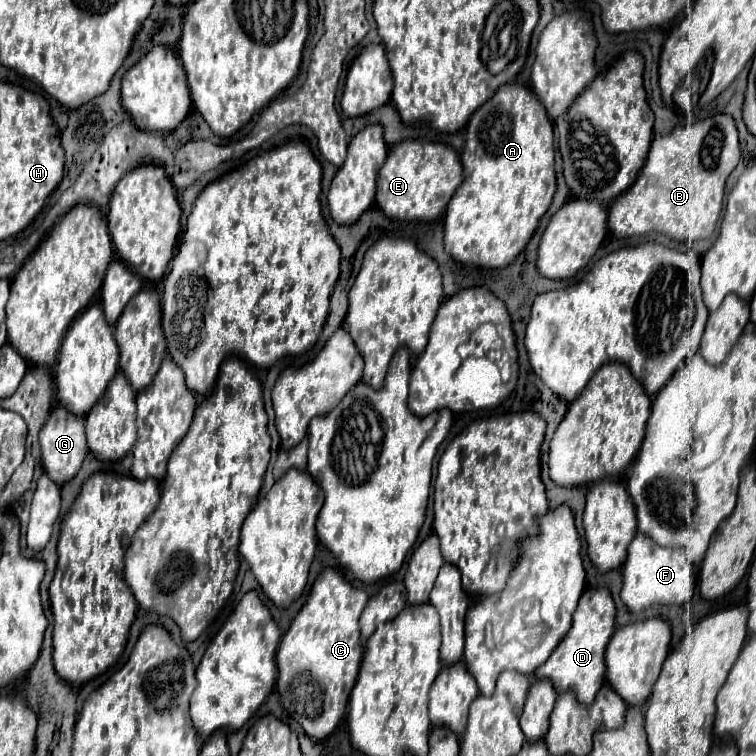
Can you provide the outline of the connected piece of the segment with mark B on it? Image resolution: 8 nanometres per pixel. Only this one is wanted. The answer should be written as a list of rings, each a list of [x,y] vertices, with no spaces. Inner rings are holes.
[[[716,114],[692,126],[676,128],[666,136],[656,136],[650,146],[648,160],[642,172],[638,174],[638,180],[628,188],[628,192],[624,192],[612,202],[608,214],[608,230],[616,238],[632,238],[632,236],[644,236],[656,232],[688,244],[702,238],[710,238],[716,228],[718,216],[722,212],[726,178],[736,168],[738,160],[740,160],[738,130],[734,118],[728,114]]]

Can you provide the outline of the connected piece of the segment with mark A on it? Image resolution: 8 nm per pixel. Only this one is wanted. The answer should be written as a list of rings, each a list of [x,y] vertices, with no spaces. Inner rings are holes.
[[[504,84],[466,126],[464,182],[444,216],[444,246],[464,266],[506,268],[532,238],[556,192],[552,122],[522,84]]]

